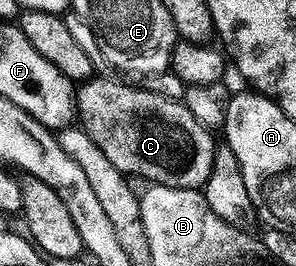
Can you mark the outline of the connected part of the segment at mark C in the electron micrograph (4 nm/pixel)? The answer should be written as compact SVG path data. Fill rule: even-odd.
M99 78L86 80L75 93L78 122L93 145L128 177L140 175L160 187L202 188L213 169L214 134L180 100L161 97L142 86L130 87L119 79Z

